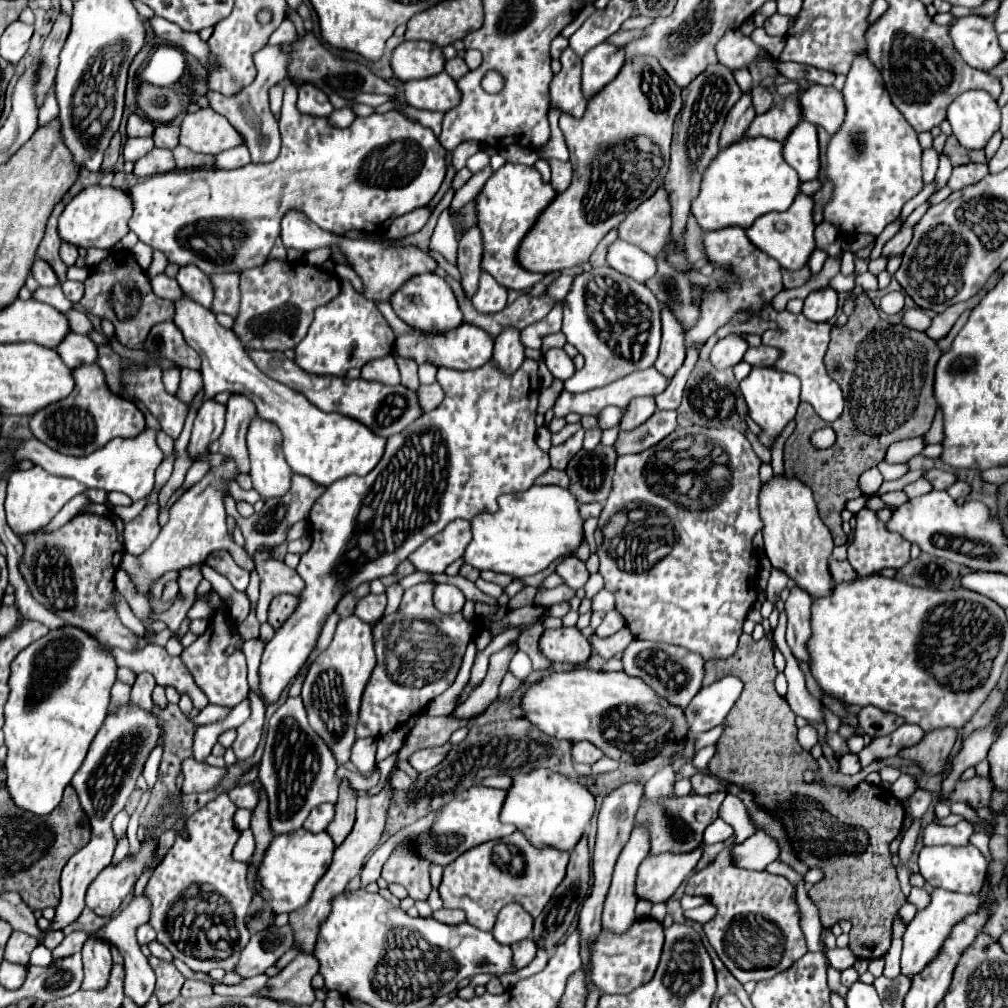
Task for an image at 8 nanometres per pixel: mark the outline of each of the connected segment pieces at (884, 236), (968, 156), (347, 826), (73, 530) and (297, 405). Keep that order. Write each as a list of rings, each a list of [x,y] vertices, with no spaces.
[[[899,216],[897,220],[886,226],[880,236],[877,237],[874,252],[872,252],[872,256],[870,256],[870,258],[878,258],[878,256],[881,256],[881,251],[885,243],[893,238],[900,229],[901,217]]]
[[[950,136],[946,140],[946,146],[944,146],[944,154],[950,158],[952,166],[960,166],[960,164],[970,164],[970,162],[986,162],[986,156],[984,156],[984,150],[980,152],[972,152],[972,150],[964,150],[958,140],[954,136]]]
[[[344,780],[342,786],[340,786],[338,802],[336,802],[336,814],[334,814],[334,818],[332,818],[332,822],[328,824],[328,830],[326,830],[326,834],[330,834],[330,838],[334,840],[336,846],[340,846],[344,842],[344,838],[352,832],[354,808],[356,808],[354,790],[348,788],[348,782]]]
[[[78,514],[68,524],[60,526],[52,532],[30,532],[22,536],[24,542],[24,556],[18,564],[20,574],[24,576],[34,600],[48,608],[50,612],[64,618],[70,626],[82,628],[86,634],[96,638],[100,644],[106,646],[120,646],[124,650],[132,650],[136,644],[138,648],[144,648],[146,640],[136,640],[136,636],[124,628],[124,624],[118,618],[116,604],[112,600],[114,594],[114,572],[120,566],[120,560],[124,556],[124,544],[118,540],[118,530],[110,516],[98,516],[98,514]]]
[[[182,296],[174,302],[174,324],[180,328],[188,346],[192,346],[202,358],[202,378],[204,378],[204,398],[202,402],[214,398],[218,392],[240,392],[248,394],[260,418],[276,424],[282,432],[282,452],[294,474],[308,476],[318,486],[330,486],[332,482],[346,476],[366,476],[384,454],[386,438],[368,432],[358,420],[352,420],[342,414],[326,414],[316,408],[304,394],[292,390],[268,376],[264,376],[252,360],[248,360],[242,342],[232,330],[222,328],[214,312],[208,312],[204,306],[194,302],[190,296]]]

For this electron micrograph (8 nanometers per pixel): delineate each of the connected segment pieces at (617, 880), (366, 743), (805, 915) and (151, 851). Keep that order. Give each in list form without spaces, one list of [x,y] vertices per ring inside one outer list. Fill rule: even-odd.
[[[634,826],[634,832],[624,846],[612,876],[612,886],[604,902],[602,928],[612,934],[624,934],[634,924],[636,896],[632,896],[632,884],[636,884],[636,872],[642,860],[648,856],[648,832]]]
[[[360,738],[354,742],[352,746],[352,764],[360,770],[360,772],[370,772],[376,766],[376,740],[372,738]]]
[[[802,879],[796,887],[796,898],[802,910],[802,928],[804,928],[804,936],[808,940],[808,950],[810,952],[822,952],[820,946],[820,930],[822,930],[822,922],[818,918],[818,908],[812,904],[812,900],[808,898],[806,890],[804,890],[805,882]]]
[[[142,842],[142,850],[132,858],[124,860],[118,866],[108,866],[104,872],[96,876],[92,886],[86,894],[86,906],[98,914],[110,918],[122,904],[122,900],[128,896],[132,886],[136,884],[138,876],[144,872],[144,868],[154,860],[156,846],[152,842]]]

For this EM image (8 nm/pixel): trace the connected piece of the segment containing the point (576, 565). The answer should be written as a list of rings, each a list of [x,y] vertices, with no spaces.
[[[570,556],[566,560],[562,560],[556,568],[556,572],[564,578],[564,584],[568,584],[570,588],[582,588],[588,582],[588,570],[584,566],[584,562],[580,562],[576,556]]]

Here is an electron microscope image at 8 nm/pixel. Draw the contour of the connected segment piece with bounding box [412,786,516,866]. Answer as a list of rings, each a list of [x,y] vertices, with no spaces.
[[[472,786],[464,792],[460,792],[448,804],[442,804],[436,810],[436,818],[434,818],[434,824],[430,830],[420,832],[420,834],[412,834],[412,844],[414,844],[416,852],[424,860],[428,860],[430,864],[448,866],[460,854],[464,854],[466,850],[478,846],[482,842],[490,842],[490,840],[510,836],[516,828],[504,826],[498,820],[500,804],[504,804],[504,790],[486,788],[486,786]]]

